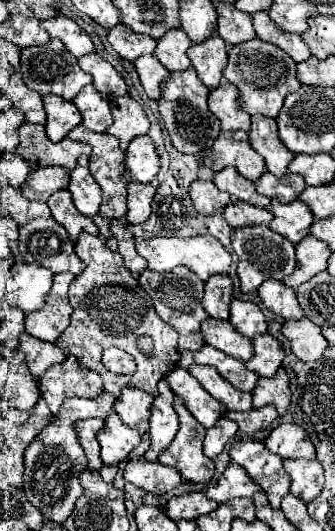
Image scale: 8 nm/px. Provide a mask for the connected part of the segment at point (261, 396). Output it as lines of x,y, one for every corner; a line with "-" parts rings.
278,369
274,377
258,379
258,387
252,391
252,407
260,409
264,405
274,405
278,415
284,415
290,405
290,387
288,387
288,375
284,369

